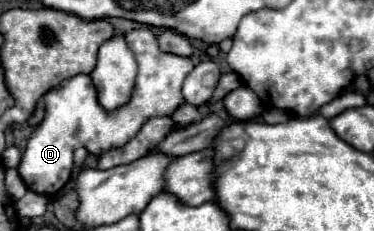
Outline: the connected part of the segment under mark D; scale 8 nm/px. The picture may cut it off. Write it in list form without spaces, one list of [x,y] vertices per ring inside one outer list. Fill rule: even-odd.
[[[133,29],[125,35],[125,41],[129,47],[141,47],[137,83],[127,105],[113,113],[105,113],[97,101],[97,93],[89,75],[75,75],[43,97],[47,105],[45,119],[39,129],[29,135],[25,155],[19,165],[19,175],[31,191],[41,195],[59,193],[71,179],[73,151],[77,147],[85,147],[89,153],[99,155],[105,149],[125,145],[149,117],[171,115],[183,103],[181,85],[195,67],[195,61],[191,57],[179,57],[161,51],[157,37],[149,29]]]

